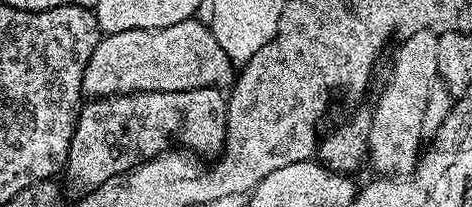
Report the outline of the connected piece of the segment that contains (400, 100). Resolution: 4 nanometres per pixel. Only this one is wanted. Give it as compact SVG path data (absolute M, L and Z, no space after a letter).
M420 30L416 34L405 37L394 56L394 65L390 68L390 77L386 80L386 89L378 96L374 104L374 113L368 116L368 131L366 134L366 146L368 149L369 167L375 168L375 173L384 176L397 176L410 174L417 169L418 157L424 148L424 110L428 106L428 90L430 85L438 80L438 45L439 33Z

